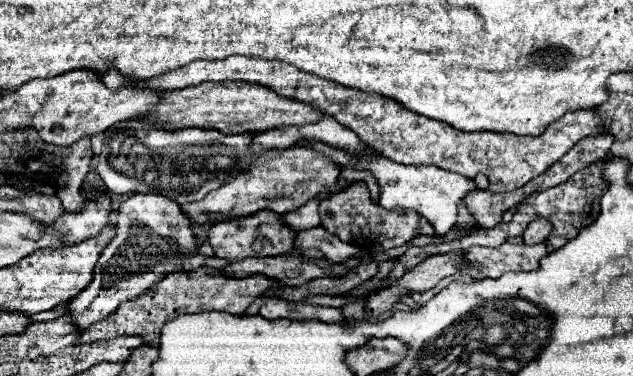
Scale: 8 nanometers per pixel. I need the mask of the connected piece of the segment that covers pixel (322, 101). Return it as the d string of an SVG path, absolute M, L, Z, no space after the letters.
M228 56L226 60L194 60L164 75L147 81L139 81L136 86L158 91L172 91L198 86L202 82L260 84L264 88L274 90L278 96L300 100L304 104L314 106L322 114L332 116L342 126L354 130L358 138L362 138L366 144L376 148L382 156L398 164L414 164L414 166L434 164L444 170L458 172L466 178L474 178L478 172L482 172L488 176L492 192L512 192L524 186L526 182L546 172L578 140L604 132L600 128L600 118L596 116L594 110L566 112L566 116L550 124L550 128L538 138L498 134L498 132L458 132L456 128L450 128L448 124L410 112L402 104L386 96L358 92L356 88L342 88L342 84L334 84L332 80L322 80L320 76L310 76L308 72L302 72L296 66L286 64L282 60L260 60L260 58L248 58L248 56Z

